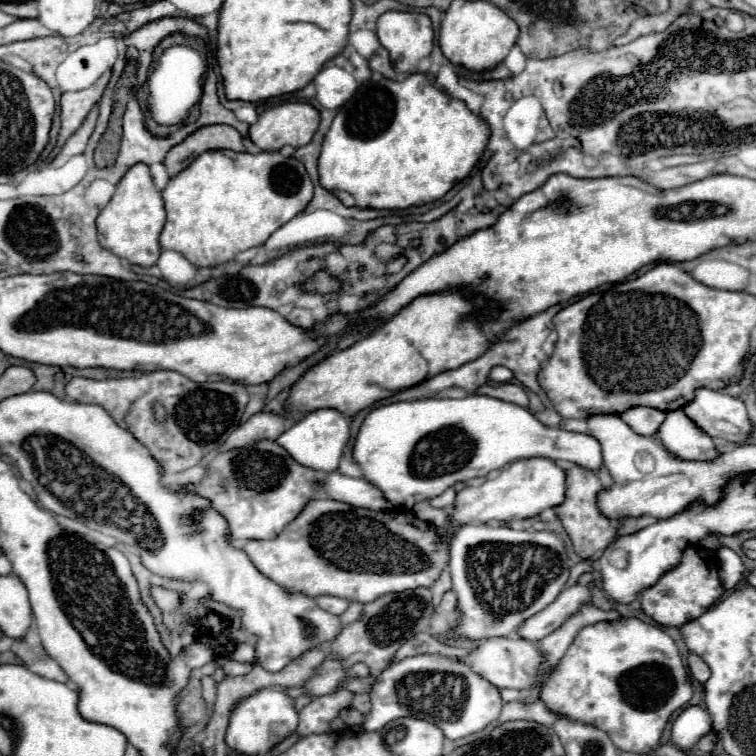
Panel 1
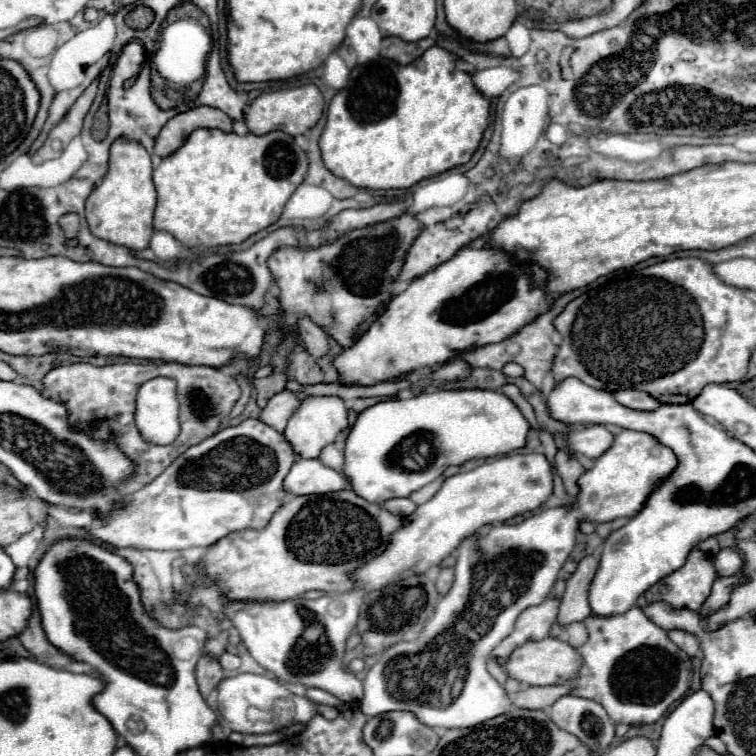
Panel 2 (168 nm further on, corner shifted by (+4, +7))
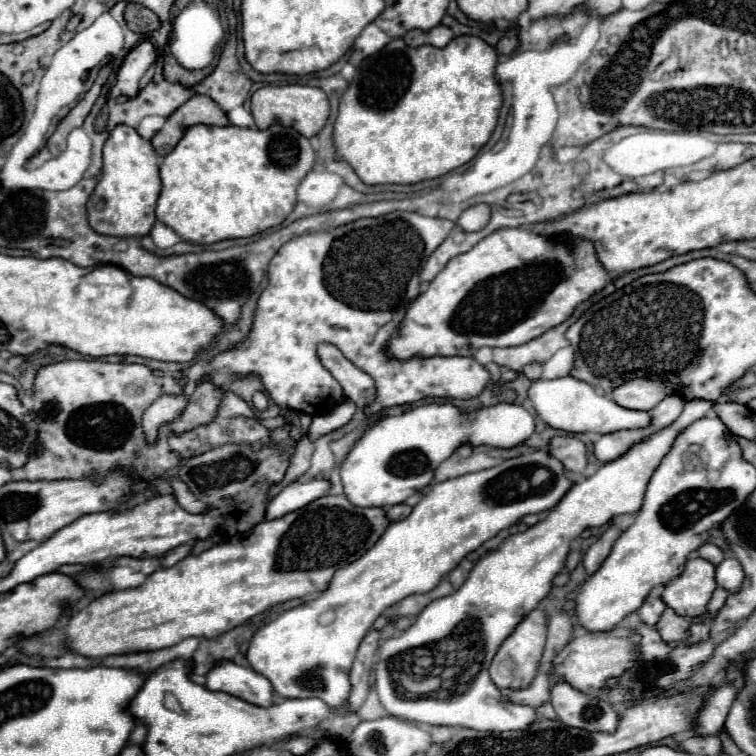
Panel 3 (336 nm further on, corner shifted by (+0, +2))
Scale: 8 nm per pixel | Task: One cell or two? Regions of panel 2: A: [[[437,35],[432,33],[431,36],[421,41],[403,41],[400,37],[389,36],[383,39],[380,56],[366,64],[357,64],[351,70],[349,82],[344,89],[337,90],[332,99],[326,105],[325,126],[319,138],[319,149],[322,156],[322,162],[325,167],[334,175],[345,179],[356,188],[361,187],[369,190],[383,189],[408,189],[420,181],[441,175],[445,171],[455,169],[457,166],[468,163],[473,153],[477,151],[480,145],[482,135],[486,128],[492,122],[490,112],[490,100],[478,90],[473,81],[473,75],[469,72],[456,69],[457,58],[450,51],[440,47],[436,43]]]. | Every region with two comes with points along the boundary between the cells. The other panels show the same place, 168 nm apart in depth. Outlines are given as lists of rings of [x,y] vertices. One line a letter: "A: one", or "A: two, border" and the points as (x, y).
A: two, border (435, 44), (430, 46), (419, 57), (406, 64), (399, 63), (386, 56), (380, 56)

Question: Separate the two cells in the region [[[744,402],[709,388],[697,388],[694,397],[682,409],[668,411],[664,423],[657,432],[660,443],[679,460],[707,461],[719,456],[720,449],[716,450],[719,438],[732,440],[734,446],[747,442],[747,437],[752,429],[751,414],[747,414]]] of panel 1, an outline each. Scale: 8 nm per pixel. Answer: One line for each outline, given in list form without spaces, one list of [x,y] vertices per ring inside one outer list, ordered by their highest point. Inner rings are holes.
[[[697,388],[694,391],[694,397],[682,407],[681,412],[684,412],[696,424],[699,431],[704,432],[711,439],[717,441],[720,441],[719,438],[732,440],[734,443],[731,444],[737,446],[747,442],[747,437],[753,426],[751,414],[747,414],[746,410],[744,402],[736,397],[733,398],[729,394],[709,390],[709,388]]]
[[[681,409],[668,411],[664,423],[657,432],[657,439],[660,443],[679,460],[685,461],[707,461],[713,460],[716,456],[719,456],[720,449],[716,450],[717,440],[711,439],[704,432],[699,431],[696,424],[681,412]]]

